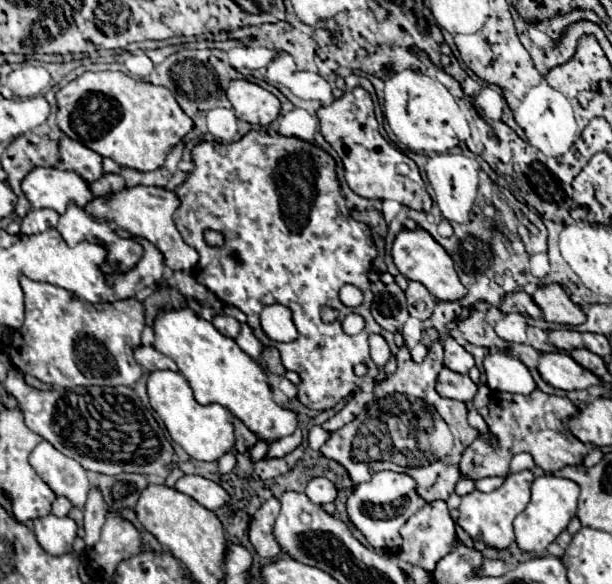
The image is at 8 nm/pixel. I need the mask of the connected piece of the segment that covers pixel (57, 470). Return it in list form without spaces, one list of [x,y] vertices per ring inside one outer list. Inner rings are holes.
[[[43,440],[29,454],[29,464],[57,496],[65,496],[75,508],[85,508],[85,498],[91,486],[87,472],[75,460],[63,456]]]

